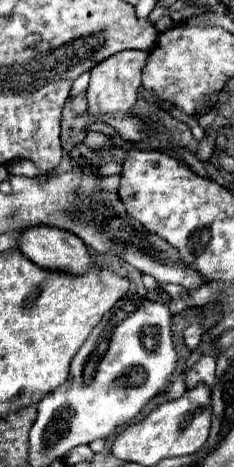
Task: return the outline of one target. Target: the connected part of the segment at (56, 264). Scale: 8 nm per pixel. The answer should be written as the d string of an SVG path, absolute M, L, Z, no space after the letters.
M35 225L23 229L19 237L17 249L43 269L61 269L79 275L93 267L93 259L89 257L85 245L71 231Z

